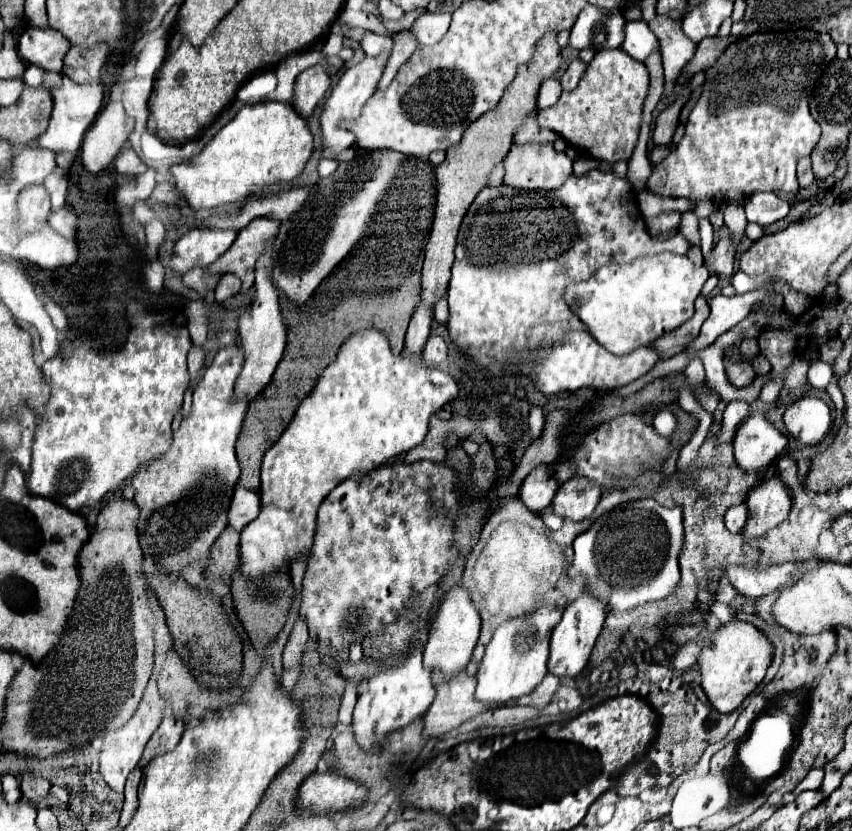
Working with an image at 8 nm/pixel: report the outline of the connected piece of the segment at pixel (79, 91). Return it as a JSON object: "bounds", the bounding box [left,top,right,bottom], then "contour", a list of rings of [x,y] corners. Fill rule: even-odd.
{"bounds":[40,76,102,154],"contour":[[[62,76],[62,84],[56,88],[50,88],[52,100],[54,100],[54,108],[52,108],[52,116],[50,116],[50,126],[46,130],[46,134],[42,134],[40,138],[40,146],[54,150],[54,152],[72,152],[76,154],[82,138],[86,134],[86,130],[92,126],[100,106],[102,106],[102,86],[100,84],[76,84],[72,82],[68,76]]]}

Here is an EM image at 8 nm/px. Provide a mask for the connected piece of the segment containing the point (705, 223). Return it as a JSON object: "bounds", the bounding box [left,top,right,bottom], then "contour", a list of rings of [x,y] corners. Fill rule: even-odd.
{"bounds":[698,218,712,256],"contour":[[[700,218],[698,222],[698,228],[700,228],[700,238],[702,238],[702,254],[708,256],[710,250],[712,250],[712,224],[708,218]]]}

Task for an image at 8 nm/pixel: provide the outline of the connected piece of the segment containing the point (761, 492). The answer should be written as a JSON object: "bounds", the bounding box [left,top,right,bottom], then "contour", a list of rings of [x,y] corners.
{"bounds":[742,478,792,538],"contour":[[[772,478],[752,488],[746,498],[746,504],[748,504],[748,522],[742,530],[744,538],[764,536],[768,530],[776,528],[780,522],[788,518],[792,506],[788,488],[778,478]]]}

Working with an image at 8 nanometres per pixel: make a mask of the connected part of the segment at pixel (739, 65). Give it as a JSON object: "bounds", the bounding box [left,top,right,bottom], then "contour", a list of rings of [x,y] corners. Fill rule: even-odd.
{"bounds":[646,30,836,202],"contour":[[[792,30],[792,32],[784,32],[784,38],[776,36],[776,34],[768,34],[768,32],[756,32],[750,36],[742,36],[738,38],[732,46],[728,46],[728,50],[724,50],[724,54],[720,54],[720,58],[706,70],[706,82],[702,84],[702,94],[694,106],[694,110],[688,116],[686,122],[686,134],[678,144],[678,150],[670,152],[660,164],[654,166],[652,176],[648,178],[646,186],[652,194],[658,196],[672,196],[672,198],[694,198],[696,202],[700,200],[712,200],[712,202],[720,202],[720,194],[726,202],[744,202],[746,198],[750,198],[756,192],[798,192],[798,180],[796,180],[796,162],[802,156],[808,156],[818,138],[820,138],[820,124],[812,118],[810,108],[808,108],[808,94],[810,94],[810,80],[808,74],[812,74],[814,66],[824,66],[824,58],[826,62],[832,62],[836,58],[836,44],[832,42],[832,38],[824,32],[812,32],[812,30]]]}

